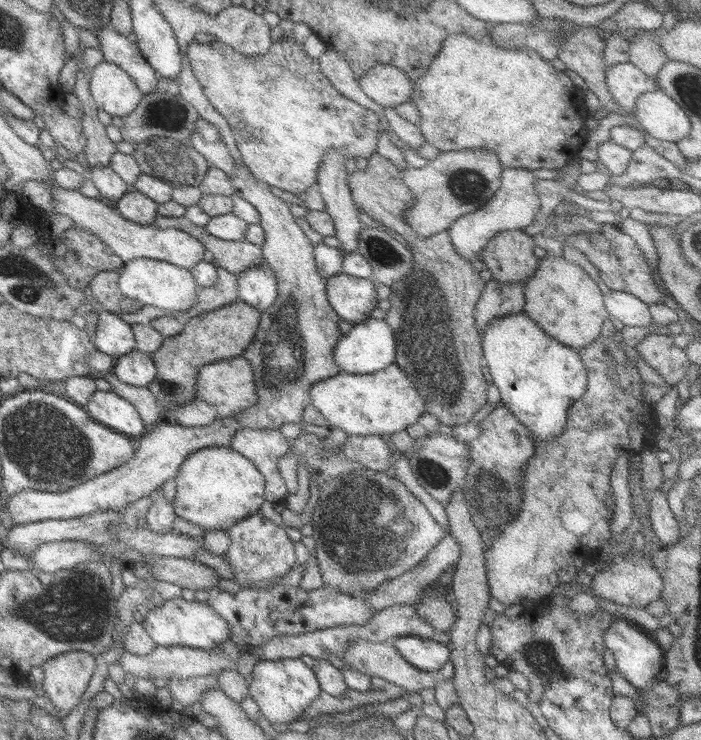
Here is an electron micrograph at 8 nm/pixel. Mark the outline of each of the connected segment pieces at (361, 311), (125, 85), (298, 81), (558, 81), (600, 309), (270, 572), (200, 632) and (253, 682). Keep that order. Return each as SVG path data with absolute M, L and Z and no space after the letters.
M342 272L331 276L326 283L328 302L334 309L334 312L346 322L356 325L362 321L371 318L371 312L381 303L376 299L376 289L374 289L374 281L370 279L356 278L348 276Z
M106 61L91 70L89 91L99 110L121 118L134 112L145 95L127 72Z
M290 38L274 42L266 53L253 57L241 55L218 39L211 43L194 40L185 48L185 55L206 98L232 128L244 167L264 186L289 192L290 197L303 197L316 183L326 152L340 152L340 156L348 160L358 157L368 160L376 153L380 126L378 113L342 96L322 74L317 59L301 55Z
M451 34L444 39L440 52L434 57L426 72L414 83L410 102L418 110L420 115L419 128L423 139L441 152L451 151L490 151L498 157L503 169L525 169L528 171L546 169L562 169L572 159L577 159L580 146L588 136L587 120L593 116L584 106L585 92L572 81L572 75L567 71L556 70L550 62L542 60L542 57L529 48L502 48L493 44L488 36L472 37L467 34Z
M541 254L534 276L524 282L525 305L523 312L532 319L547 335L559 343L581 349L598 340L604 320L609 318L604 304L604 295L598 283L582 268L565 258Z
M259 512L237 522L227 532L231 542L224 555L231 570L233 570L233 578L240 586L282 578L297 564L295 542L286 535L286 526L274 524Z
M182 597L166 600L164 604L150 609L146 617L139 619L155 647L186 647L208 651L218 648L228 638L226 620L216 615L208 603L202 604L197 600L188 602Z
M299 659L259 661L254 666L253 676L248 680L249 694L259 706L264 718L271 724L292 724L308 710L322 690L316 680L314 669Z

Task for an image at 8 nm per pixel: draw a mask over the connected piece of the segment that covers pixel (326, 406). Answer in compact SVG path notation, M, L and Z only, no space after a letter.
M392 363L389 367L372 374L357 375L341 372L326 380L318 381L310 388L308 400L310 405L319 410L320 414L330 422L330 427L336 427L347 432L348 436L380 435L388 438L391 434L404 431L408 425L418 422L419 418L425 413L424 400L418 394L418 389L412 385L410 377L402 372L396 363Z

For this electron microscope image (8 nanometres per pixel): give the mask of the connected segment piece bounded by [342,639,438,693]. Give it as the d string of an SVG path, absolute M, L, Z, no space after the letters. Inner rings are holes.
M393 640L385 642L368 642L352 641L348 647L346 647L346 653L342 657L342 661L346 665L346 668L358 670L362 672L364 676L381 678L399 686L400 688L406 690L406 692L418 693L422 690L434 689L438 680L434 680L430 673L424 672L412 666L404 660L404 658L394 649Z

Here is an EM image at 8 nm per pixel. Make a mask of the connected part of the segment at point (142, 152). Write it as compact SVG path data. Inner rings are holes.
M152 136L145 142L134 146L132 155L136 164L140 166L140 172L153 178L162 180L174 187L198 187L206 176L209 165L206 160L188 143L182 143L165 137Z

